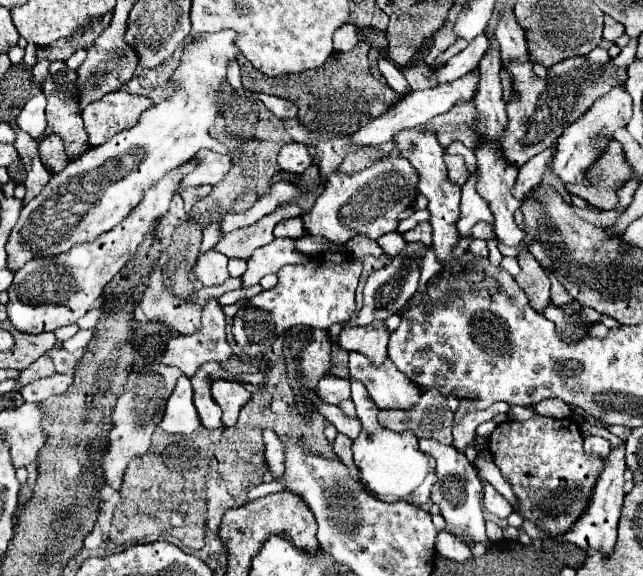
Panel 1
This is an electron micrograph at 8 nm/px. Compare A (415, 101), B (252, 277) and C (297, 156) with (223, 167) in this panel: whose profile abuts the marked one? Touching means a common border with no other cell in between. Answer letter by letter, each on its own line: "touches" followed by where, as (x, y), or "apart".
A: apart
B: apart
C: apart

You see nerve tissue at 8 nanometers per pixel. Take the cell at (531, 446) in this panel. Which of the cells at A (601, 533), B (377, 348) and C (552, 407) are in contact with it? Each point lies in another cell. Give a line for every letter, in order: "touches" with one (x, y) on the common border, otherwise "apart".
A: touches (587, 503)
B: apart
C: touches (554, 417)

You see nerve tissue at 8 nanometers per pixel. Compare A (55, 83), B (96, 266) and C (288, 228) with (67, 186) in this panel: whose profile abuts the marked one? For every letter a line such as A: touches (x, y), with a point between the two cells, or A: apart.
A: touches (81, 154)
B: touches (113, 227)
C: apart

